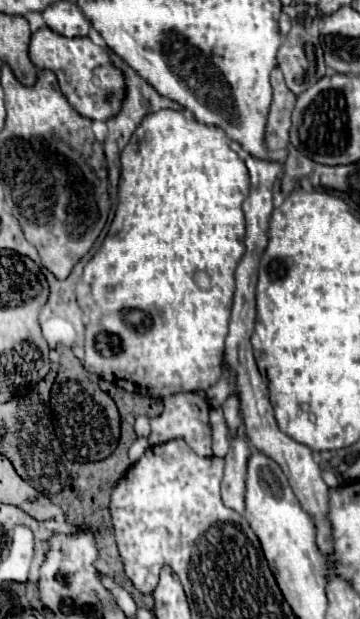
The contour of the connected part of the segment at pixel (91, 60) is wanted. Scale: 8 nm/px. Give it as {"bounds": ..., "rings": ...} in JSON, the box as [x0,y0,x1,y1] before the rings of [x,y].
{"bounds":[30,26,126,120],"rings":[[[44,26],[32,34],[30,60],[34,66],[48,68],[56,74],[62,94],[78,114],[90,120],[110,120],[122,110],[126,98],[124,74],[112,64],[106,48],[94,44],[90,38],[66,38]]]}

